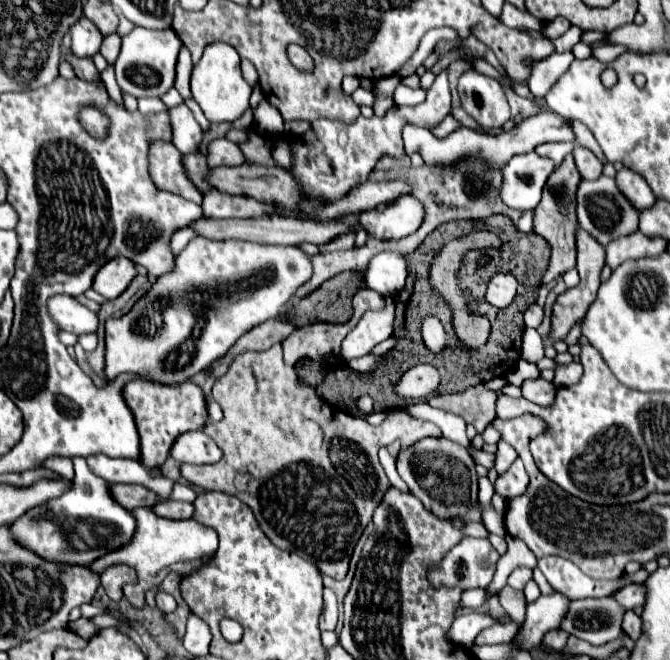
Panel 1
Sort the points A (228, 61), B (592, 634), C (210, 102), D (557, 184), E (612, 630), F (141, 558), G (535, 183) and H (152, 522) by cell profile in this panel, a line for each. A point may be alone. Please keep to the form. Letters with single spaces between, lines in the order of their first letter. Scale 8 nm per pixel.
A C
B E
D
F H
G

